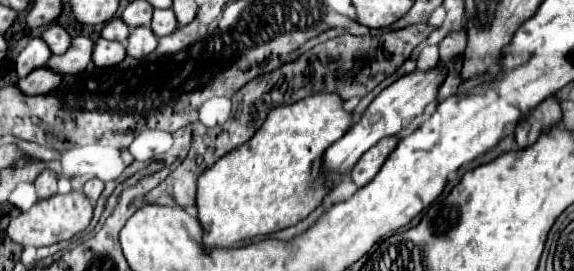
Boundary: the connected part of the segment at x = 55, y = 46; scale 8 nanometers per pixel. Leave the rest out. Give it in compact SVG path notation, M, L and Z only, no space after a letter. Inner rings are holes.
M58 23L48 25L48 27L40 33L40 37L48 43L48 47L50 47L50 51L52 51L54 55L62 55L64 51L68 51L68 47L70 47L70 43L72 43L72 37L70 37Z

